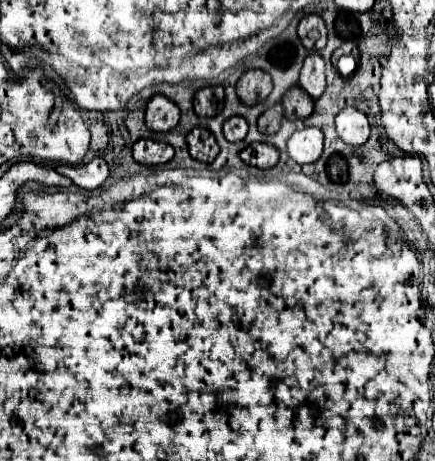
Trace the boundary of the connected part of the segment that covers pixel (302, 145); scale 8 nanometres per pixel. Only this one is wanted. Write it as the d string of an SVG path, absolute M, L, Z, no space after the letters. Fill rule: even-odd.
M303 127L289 137L289 157L295 163L315 163L323 153L323 133L317 127Z

